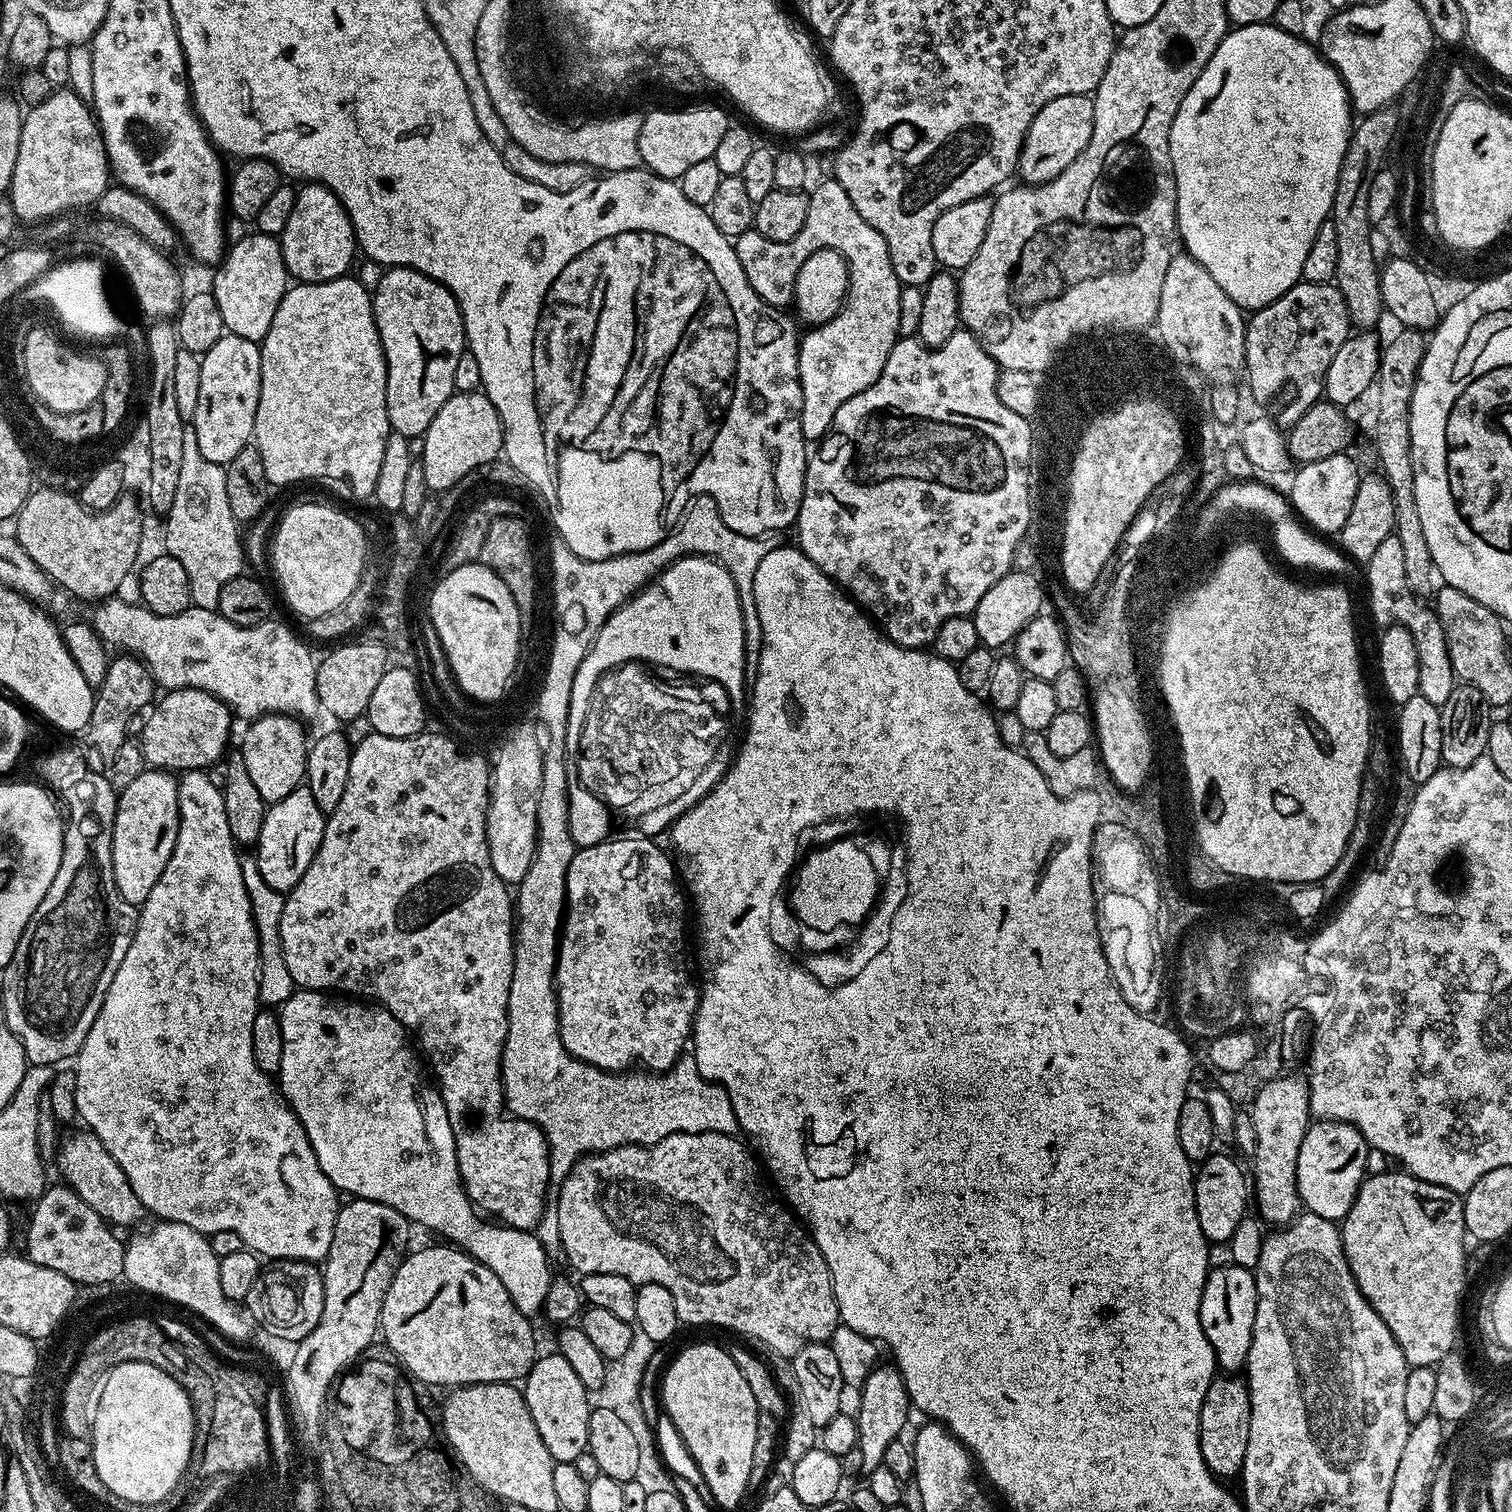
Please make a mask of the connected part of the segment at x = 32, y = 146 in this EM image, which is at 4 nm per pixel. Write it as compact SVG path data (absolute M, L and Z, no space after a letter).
M54 90L41 104L31 105L24 112L22 142L18 142L18 166L14 166L14 178L10 189L17 221L47 222L61 214L68 214L64 212L70 211L71 208L95 205L109 187L110 169L104 135L100 133L93 109L82 98L78 98L78 94L70 90Z

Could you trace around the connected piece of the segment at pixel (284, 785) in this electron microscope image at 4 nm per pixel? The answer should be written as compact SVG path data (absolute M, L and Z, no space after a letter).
M273 714L259 717L247 727L242 745L246 770L264 801L269 805L277 804L286 794L301 787L304 780L306 749L310 743L309 737L304 737L305 725L295 716Z

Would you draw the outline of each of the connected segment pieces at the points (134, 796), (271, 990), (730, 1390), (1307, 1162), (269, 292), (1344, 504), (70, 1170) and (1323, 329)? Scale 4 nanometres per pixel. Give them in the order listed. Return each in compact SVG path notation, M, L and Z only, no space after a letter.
M144 770L119 793L112 827L112 865L114 866L114 882L118 886L118 894L126 898L126 902L143 906L146 898L150 898L150 890L158 878L162 878L162 870L166 870L166 862L170 862L170 854L174 850L174 842L178 838L180 825L180 807L178 806L178 780L168 770Z
M241 853L239 866L242 868L243 882L246 884L247 894L251 900L256 936L259 938L258 1002L265 1007L276 1008L288 1001L296 990L293 979L290 977L290 970L287 969L285 952L282 950L281 942L280 924L282 910L285 909L285 895L266 884L253 853Z
M696 1344L693 1348L678 1353L676 1361L669 1366L668 1373L664 1376L663 1411L672 1419L690 1454L698 1462L698 1470L702 1470L702 1478L706 1478L706 1486L710 1486L710 1494L714 1494L720 1509L738 1507L744 1496L749 1495L750 1462L754 1462L758 1409L754 1394L750 1394L750 1386L746 1386L742 1370L734 1366L734 1358L729 1349L724 1346L719 1348L716 1344Z
M1316 1120L1309 1123L1306 1138L1298 1150L1298 1194L1307 1211L1327 1220L1343 1221L1354 1202L1366 1173L1366 1138L1344 1120Z
M253 231L251 235L242 237L233 248L231 245L227 249L222 263L215 269L216 277L212 280L210 291L218 302L218 311L222 313L225 329L231 335L260 342L270 330L270 322L274 322L274 314L278 314L278 306L288 293L290 277L286 270L286 262L282 258L279 239L267 236L265 232Z
M1348 454L1323 458L1297 467L1292 480L1291 505L1295 514L1309 529L1317 533L1332 532L1338 534L1342 526L1346 526L1346 518L1350 518L1350 506L1354 506L1354 494L1358 494L1358 486L1362 472Z
M81 1130L73 1136L65 1135L59 1141L54 1164L55 1167L60 1167L60 1176L64 1179L61 1181L72 1188L74 1194L82 1198L82 1202L86 1202L86 1206L90 1206L94 1214L108 1221L109 1225L121 1224L122 1227L128 1228L146 1216L144 1204L138 1198L138 1194L134 1194L122 1166L118 1166L110 1150L102 1146L102 1142L93 1132Z
M1335 283L1295 284L1282 298L1251 313L1244 330L1244 367L1256 404L1273 423L1291 426L1324 396L1324 379L1334 354L1342 350L1354 325Z

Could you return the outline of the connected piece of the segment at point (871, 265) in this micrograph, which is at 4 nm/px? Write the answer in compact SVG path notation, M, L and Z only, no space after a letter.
M835 178L824 180L816 189L811 189L808 198L806 226L790 242L770 242L770 238L762 238L755 230L735 237L734 247L738 254L738 262L742 262L742 270L753 290L770 306L784 310L793 303L796 294L798 270L818 250L833 248L846 258L848 263L848 295L843 308L835 313L833 320L821 326L820 332L804 332L800 342L800 385L802 386L802 434L805 441L819 442L828 435L834 414L838 414L838 406L846 402L846 398L854 398L854 394L862 394L882 374L882 366L886 366L886 358L890 358L890 350L896 345L900 336L898 322L898 306L900 305L900 289L902 287L898 274L894 274L894 266L890 258L890 250L886 246L886 238L854 210L854 202L850 202L850 194L842 190Z

